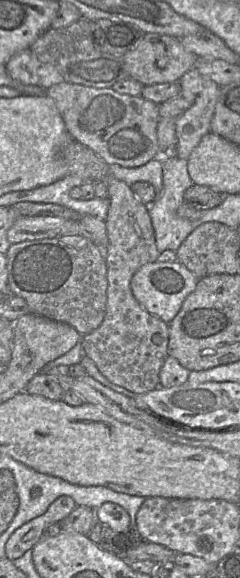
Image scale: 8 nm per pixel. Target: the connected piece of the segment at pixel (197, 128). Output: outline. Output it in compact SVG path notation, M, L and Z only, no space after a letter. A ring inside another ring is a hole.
M192 68L178 82L180 94L192 106L175 122L175 154L189 158L201 139L211 132L211 121L220 95L220 86Z

